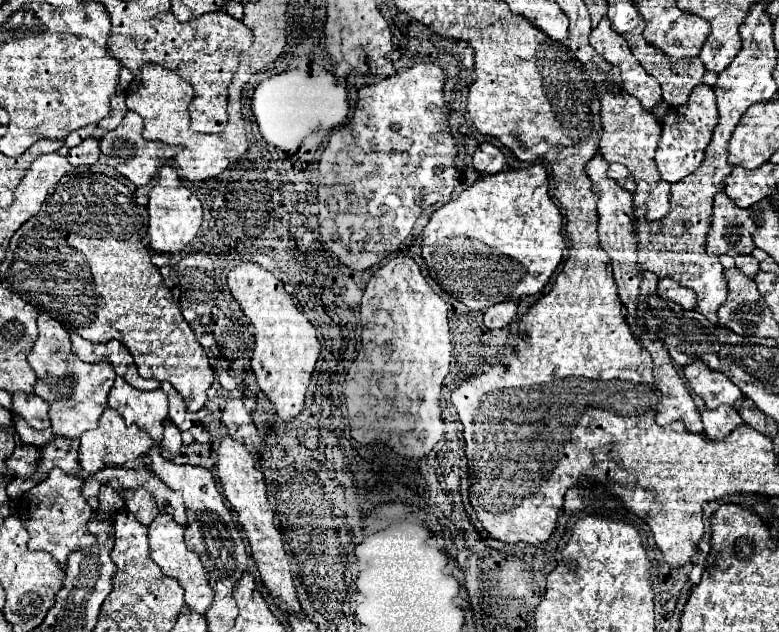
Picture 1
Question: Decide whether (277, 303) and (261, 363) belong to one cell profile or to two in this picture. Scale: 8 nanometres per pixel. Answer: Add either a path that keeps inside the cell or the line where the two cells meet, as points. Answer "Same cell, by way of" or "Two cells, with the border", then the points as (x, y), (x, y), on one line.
Same cell, by way of (261, 333)

